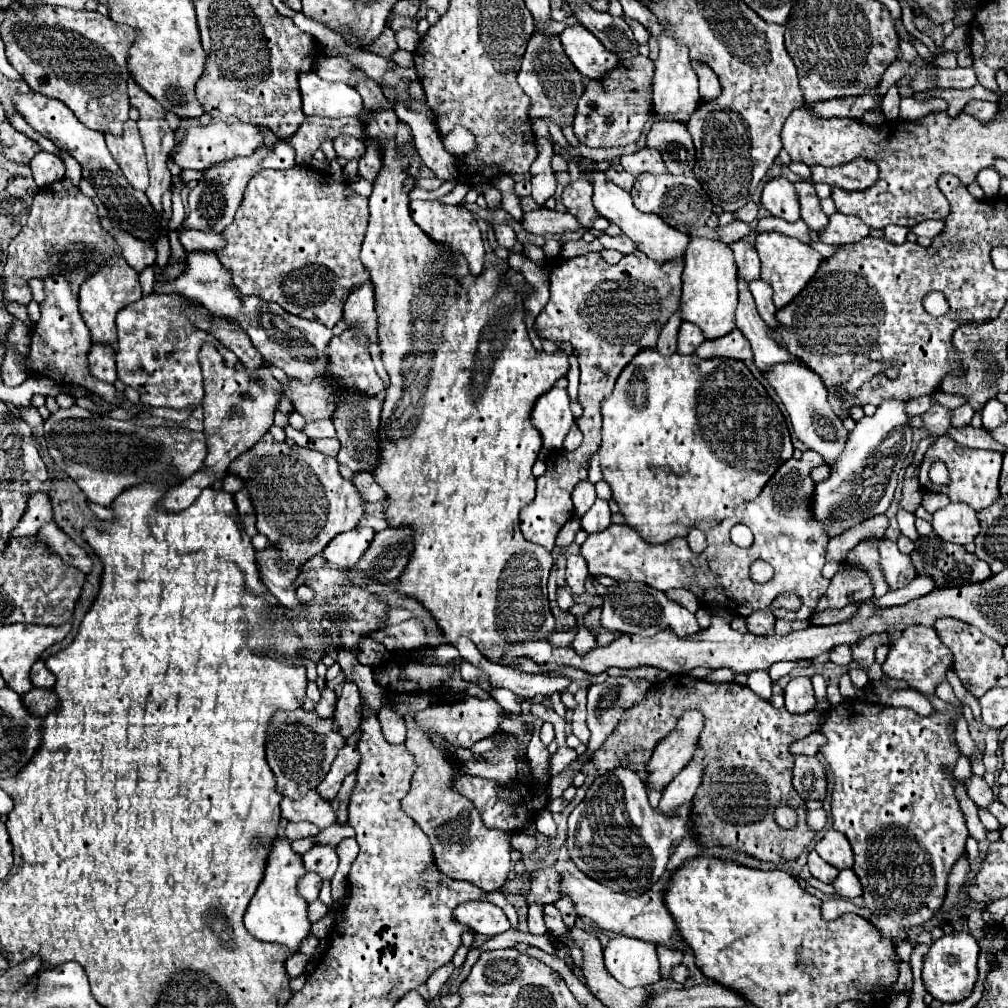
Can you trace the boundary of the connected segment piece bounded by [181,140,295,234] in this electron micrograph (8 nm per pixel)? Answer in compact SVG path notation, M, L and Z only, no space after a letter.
M279 140L269 150L263 144L251 156L231 158L229 162L221 162L217 166L211 166L209 170L203 172L203 178L205 180L199 180L197 186L189 194L189 210L191 212L183 220L181 228L199 228L199 230L211 230L211 232L221 234L225 230L225 226L229 226L233 222L235 210L241 204L241 196L245 192L247 182L261 168L281 168L281 170L285 170L285 168L293 168L293 166L295 166L295 150L293 150L293 146L289 146L289 142L283 142L283 140Z

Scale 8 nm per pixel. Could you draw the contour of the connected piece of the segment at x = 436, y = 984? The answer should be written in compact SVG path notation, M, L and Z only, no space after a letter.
M449 962L449 964L445 964L445 966L437 968L437 970L429 976L429 980L425 982L425 984L427 984L427 988L429 988L429 994L431 994L431 998L427 1000L427 1004L431 1004L431 1002L433 1002L433 998L439 994L441 986L449 980L449 976L451 976L451 972L453 972L453 970L455 970L455 968L453 968L453 964Z

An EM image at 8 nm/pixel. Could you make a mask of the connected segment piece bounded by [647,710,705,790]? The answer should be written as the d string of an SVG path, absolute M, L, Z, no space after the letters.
M687 710L677 720L675 730L655 746L647 764L649 788L663 790L689 764L695 750L699 748L699 734L703 724L703 714L697 710Z

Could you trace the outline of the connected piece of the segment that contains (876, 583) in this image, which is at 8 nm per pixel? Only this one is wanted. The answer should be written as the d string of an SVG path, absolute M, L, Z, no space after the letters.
M865 538L853 550L847 552L847 562L851 566L865 570L865 574L869 574L873 588L875 588L875 598L879 598L887 592L887 582L879 568L879 550L877 550L879 542L881 542L881 538Z

